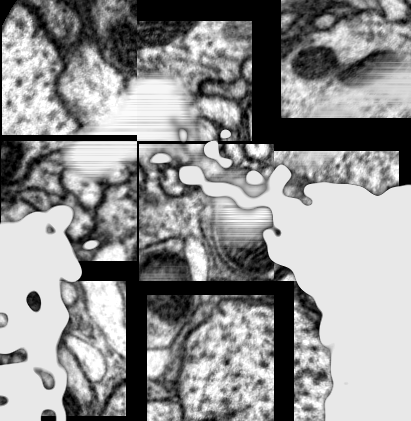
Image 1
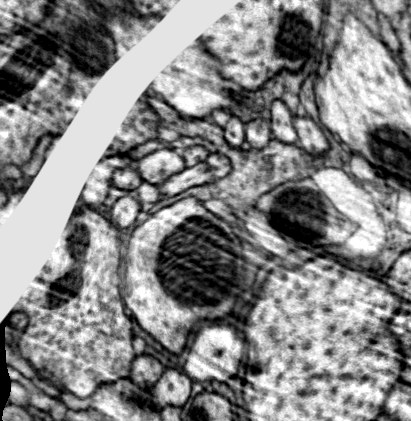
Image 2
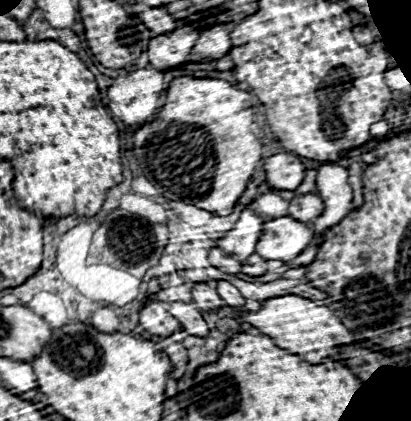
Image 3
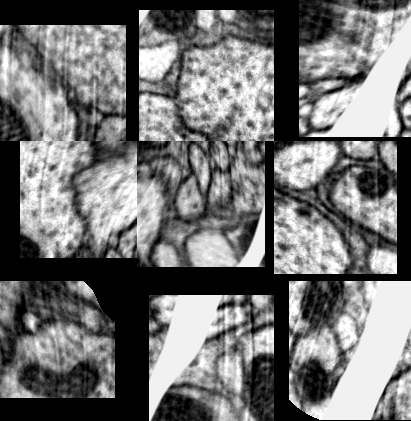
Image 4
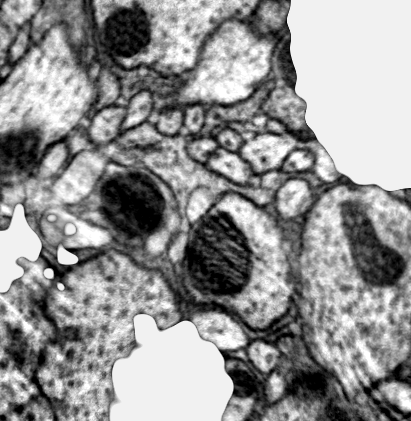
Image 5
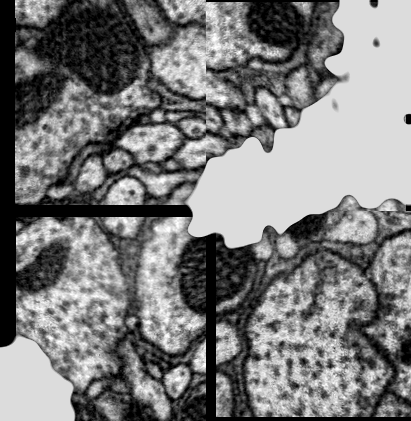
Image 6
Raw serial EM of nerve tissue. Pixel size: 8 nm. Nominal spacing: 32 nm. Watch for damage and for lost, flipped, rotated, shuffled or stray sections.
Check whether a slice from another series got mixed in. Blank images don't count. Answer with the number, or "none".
none

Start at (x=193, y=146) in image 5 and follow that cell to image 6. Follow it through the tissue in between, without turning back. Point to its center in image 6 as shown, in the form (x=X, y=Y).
(x=212, y=147)

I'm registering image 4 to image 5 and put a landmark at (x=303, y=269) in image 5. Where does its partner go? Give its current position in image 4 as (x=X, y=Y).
(x=52, y=63)

